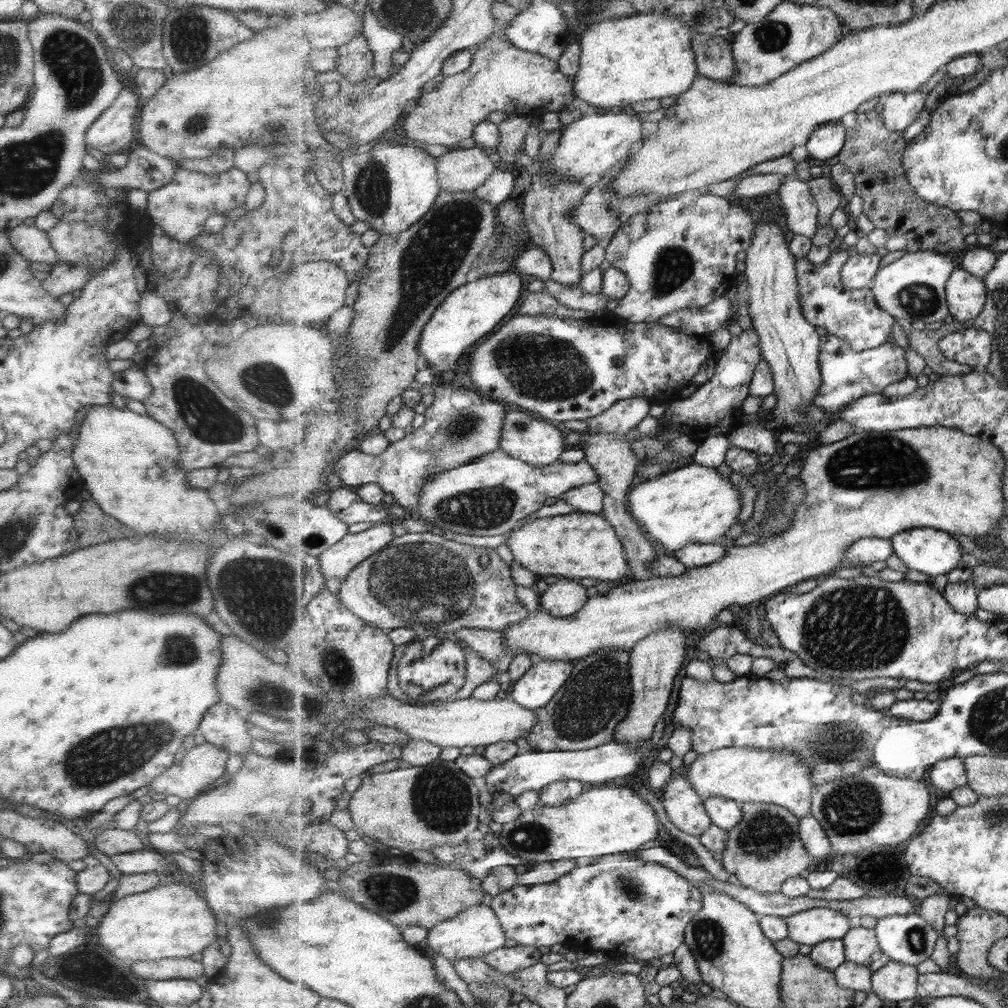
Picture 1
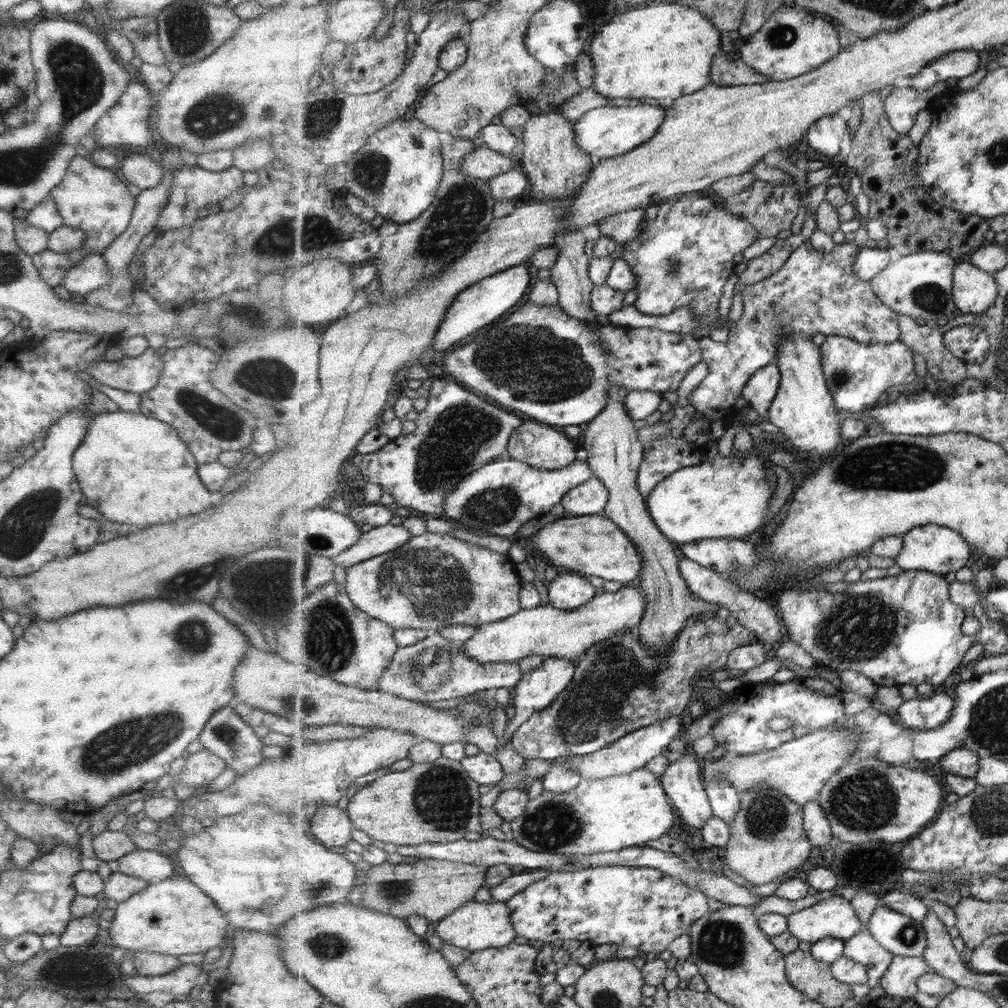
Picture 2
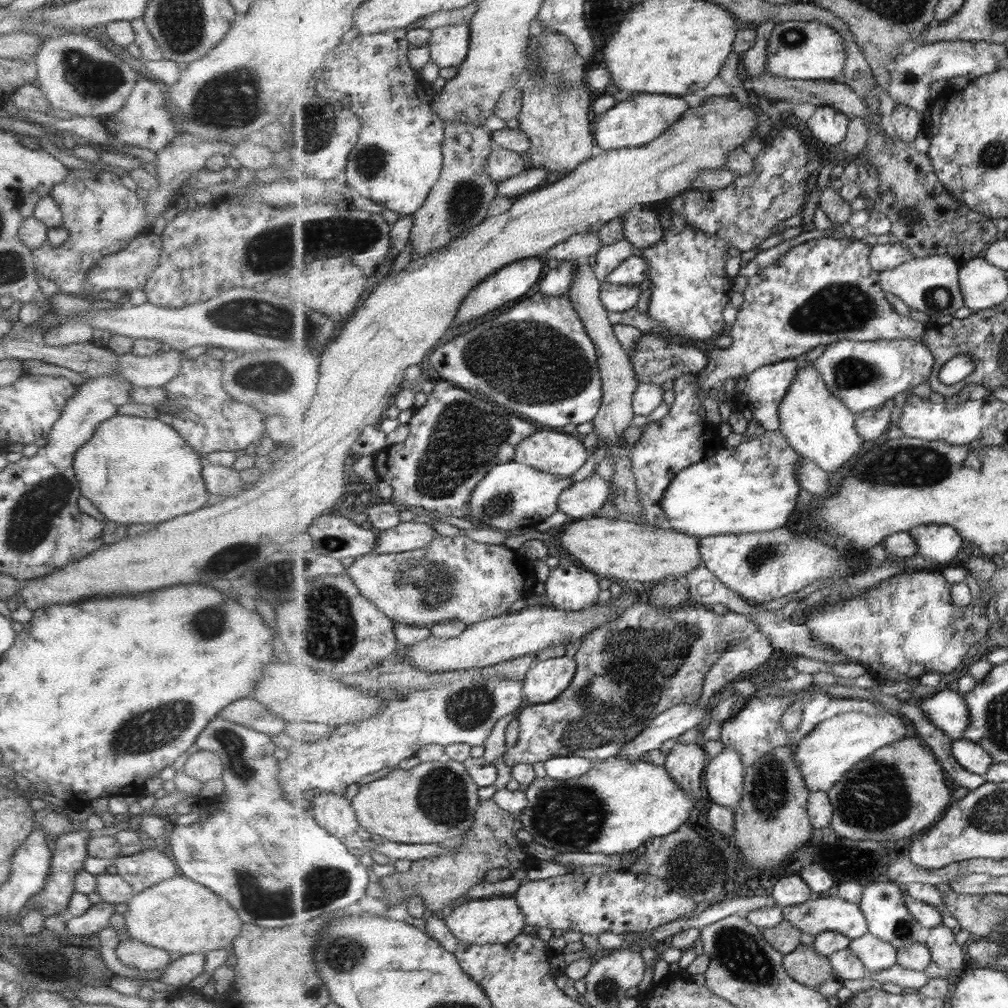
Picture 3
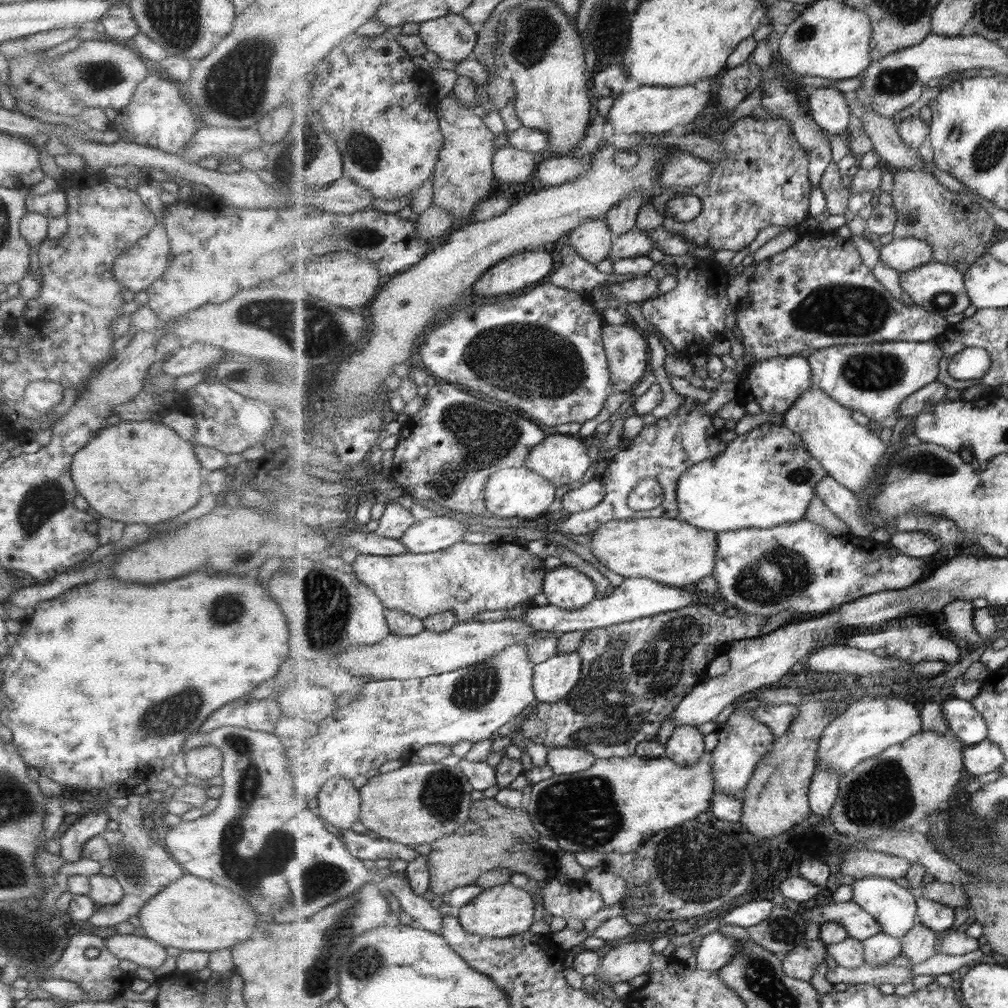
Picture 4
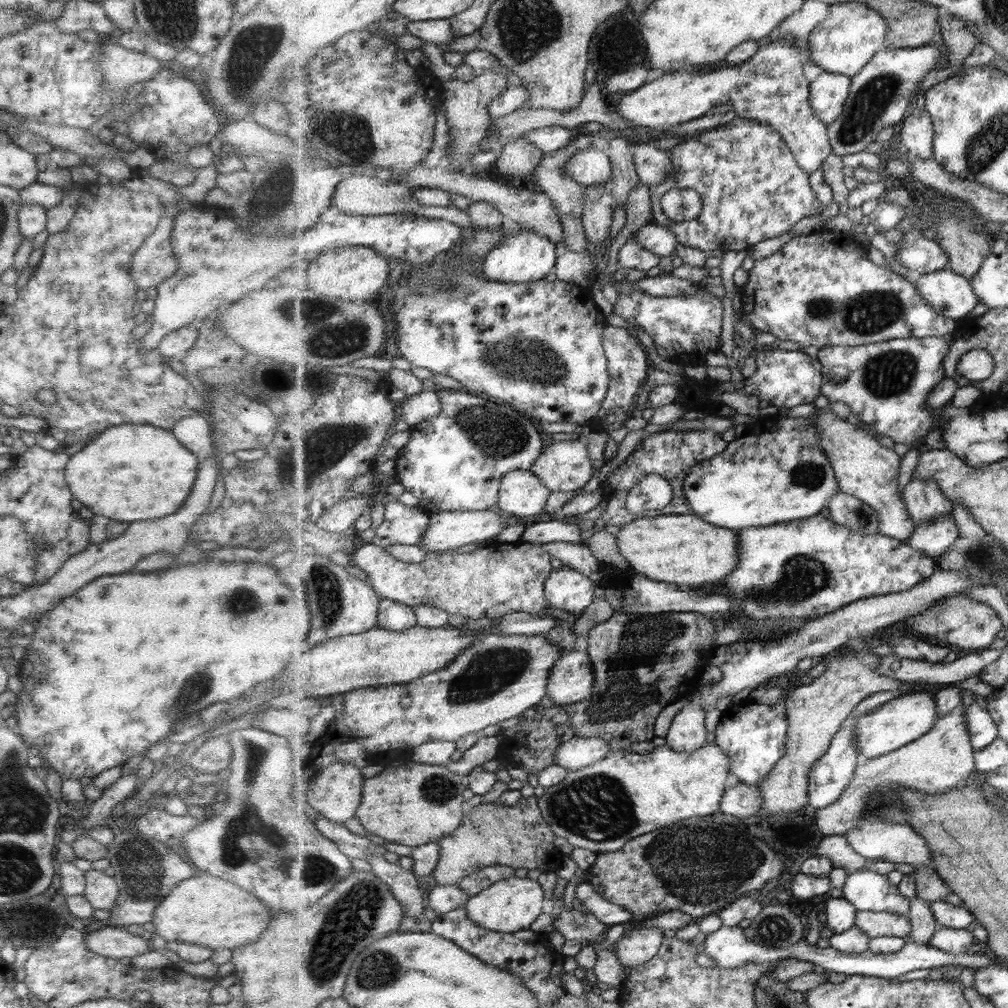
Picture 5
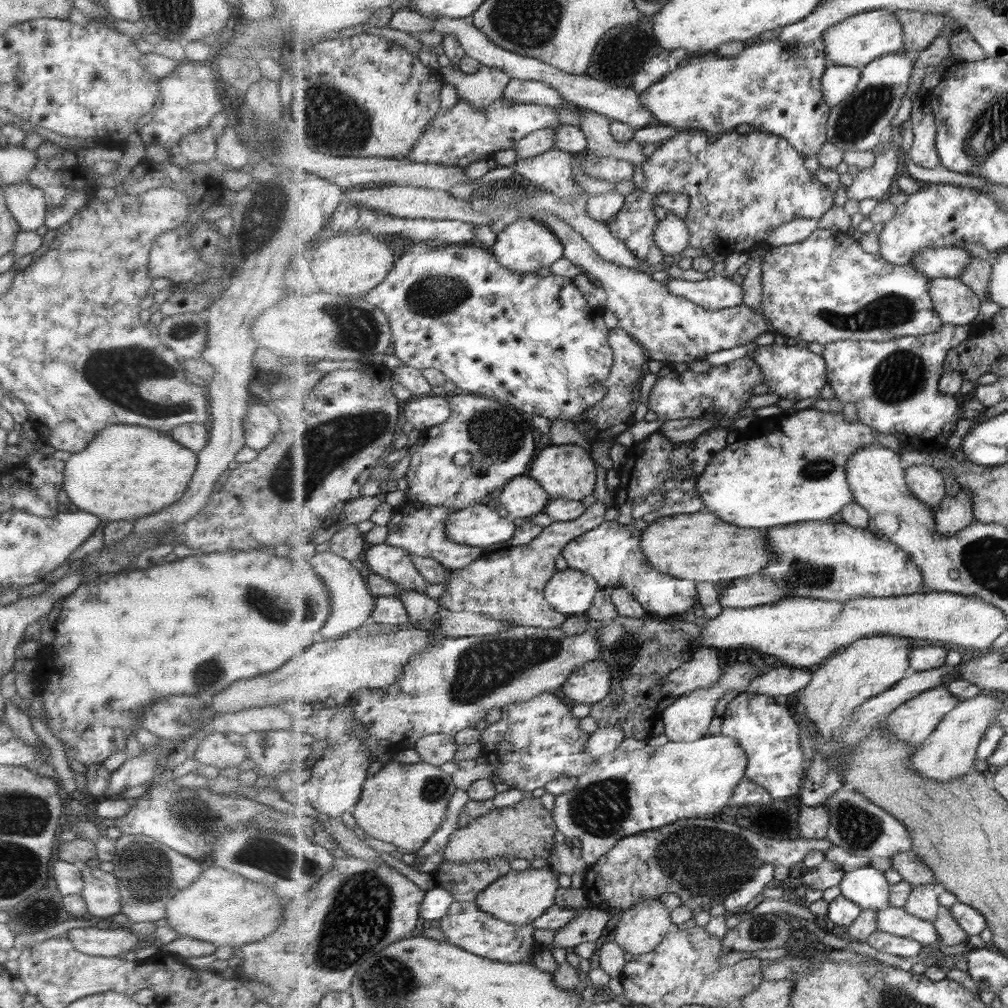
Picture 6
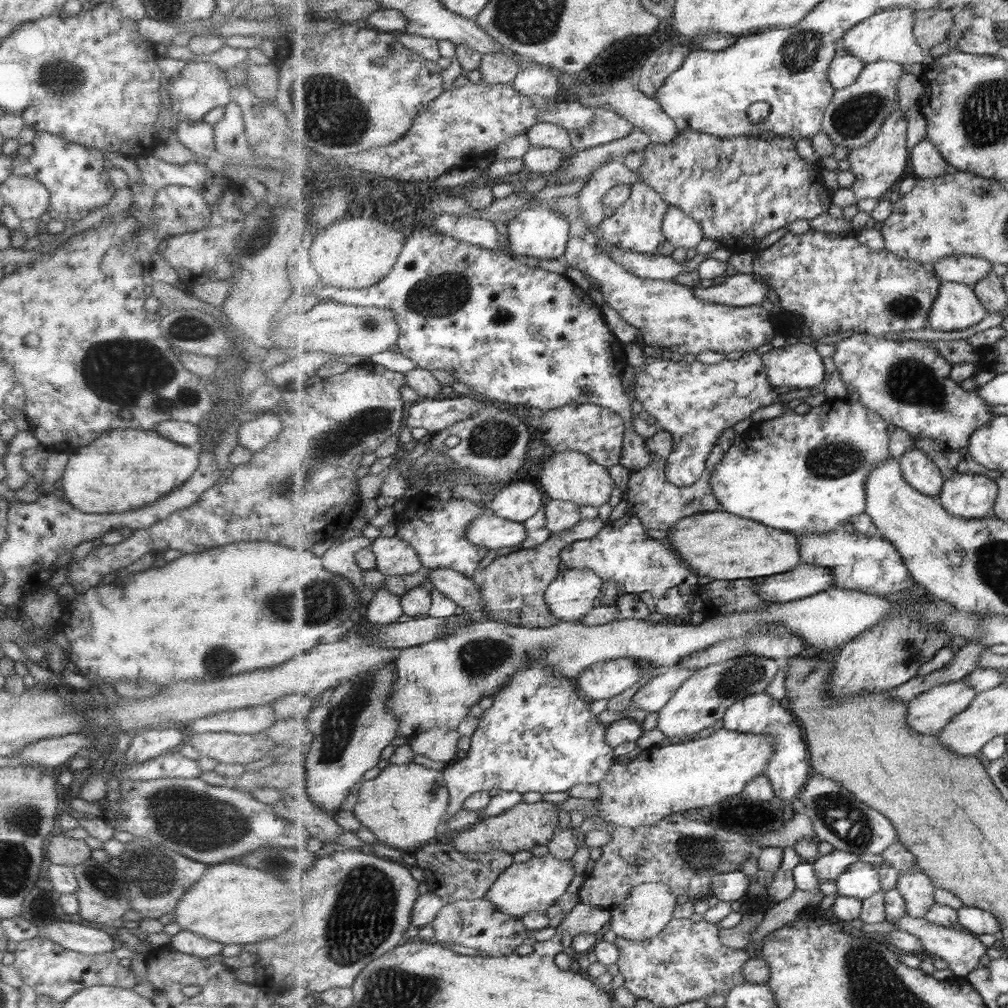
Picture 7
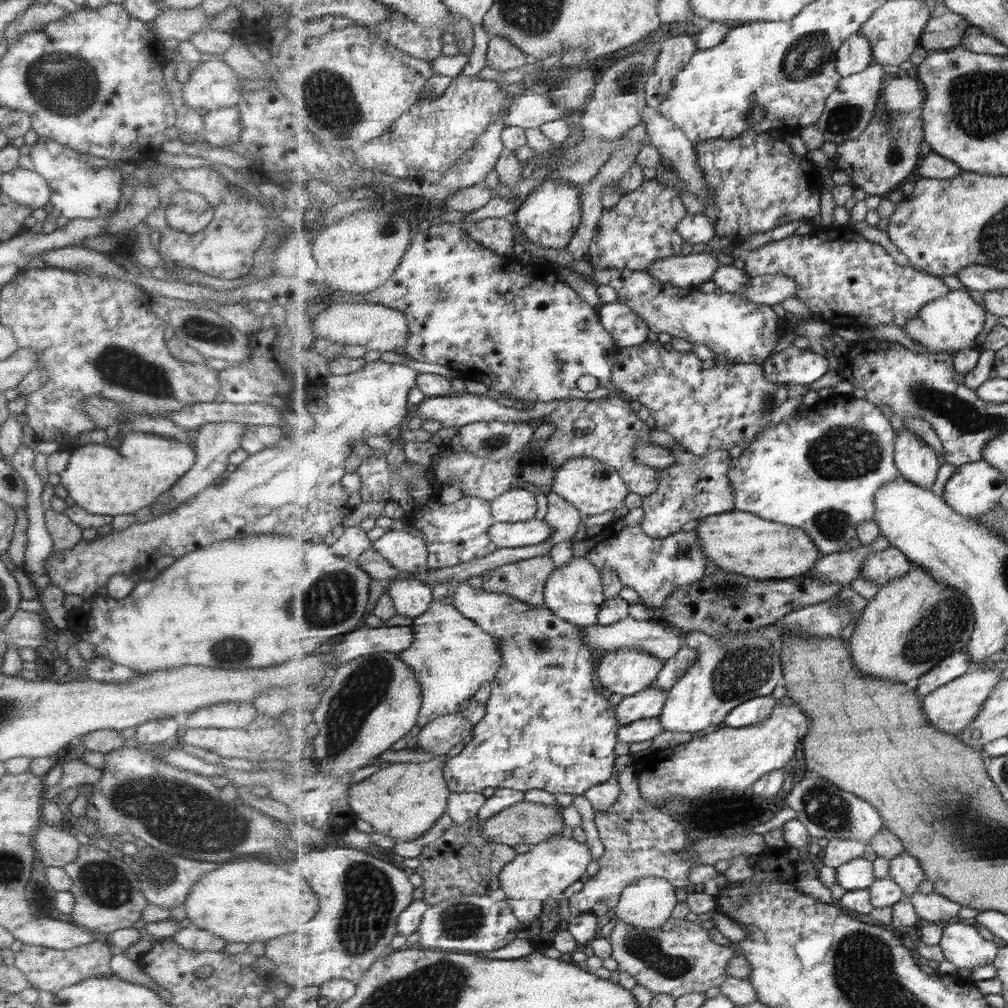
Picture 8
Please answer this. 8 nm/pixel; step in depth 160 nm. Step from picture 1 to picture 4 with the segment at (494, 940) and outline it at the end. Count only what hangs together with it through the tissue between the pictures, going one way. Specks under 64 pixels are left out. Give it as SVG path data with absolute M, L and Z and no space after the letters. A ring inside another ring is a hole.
M511 883L488 888L483 894L475 898L471 904L459 910L458 915L460 922L467 932L478 934L483 937L505 938L527 932L531 930L531 926L535 924L535 904L531 896L532 894L529 891L523 890L520 887L515 887Z

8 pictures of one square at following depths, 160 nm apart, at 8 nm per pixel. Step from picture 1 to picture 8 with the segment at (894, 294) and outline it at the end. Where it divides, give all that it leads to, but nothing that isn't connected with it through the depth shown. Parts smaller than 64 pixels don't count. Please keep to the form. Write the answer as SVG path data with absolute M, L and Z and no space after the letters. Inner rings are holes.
M953 289L947 296L926 304L915 319L903 328L911 336L911 340L921 343L926 348L926 352L959 352L966 348L978 348L975 338L985 328L985 316L987 311L971 298L967 289Z

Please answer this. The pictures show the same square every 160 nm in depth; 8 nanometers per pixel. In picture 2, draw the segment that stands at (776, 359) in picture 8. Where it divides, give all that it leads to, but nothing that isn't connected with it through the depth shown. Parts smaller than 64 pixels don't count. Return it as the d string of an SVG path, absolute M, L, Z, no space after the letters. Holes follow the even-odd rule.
M772 362L759 369L743 389L742 397L748 400L752 408L758 412L757 423L761 430L769 432L768 434L780 432L780 428L768 420L768 414L774 398L778 395L781 381L782 371Z

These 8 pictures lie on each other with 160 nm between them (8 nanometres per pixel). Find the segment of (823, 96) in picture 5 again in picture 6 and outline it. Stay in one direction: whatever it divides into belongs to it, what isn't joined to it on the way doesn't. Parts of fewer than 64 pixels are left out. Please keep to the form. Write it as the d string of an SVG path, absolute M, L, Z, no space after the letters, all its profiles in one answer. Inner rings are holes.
M828 65L822 76L822 90L825 91L826 103L831 109L854 94L861 77L861 68Z

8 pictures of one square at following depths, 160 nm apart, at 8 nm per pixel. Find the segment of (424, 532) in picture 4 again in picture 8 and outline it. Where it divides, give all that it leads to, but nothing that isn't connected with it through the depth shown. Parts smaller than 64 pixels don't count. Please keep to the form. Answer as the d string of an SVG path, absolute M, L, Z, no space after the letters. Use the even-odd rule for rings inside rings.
M531 519L514 523L496 521L489 533L498 548L521 548L548 541L553 530L547 521Z

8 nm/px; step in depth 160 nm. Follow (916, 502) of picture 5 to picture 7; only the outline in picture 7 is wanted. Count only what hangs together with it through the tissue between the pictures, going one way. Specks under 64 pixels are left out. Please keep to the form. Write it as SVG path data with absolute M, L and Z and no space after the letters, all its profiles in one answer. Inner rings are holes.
M911 448L900 459L903 476L915 490L923 494L938 496L942 493L945 475L936 462L919 448Z

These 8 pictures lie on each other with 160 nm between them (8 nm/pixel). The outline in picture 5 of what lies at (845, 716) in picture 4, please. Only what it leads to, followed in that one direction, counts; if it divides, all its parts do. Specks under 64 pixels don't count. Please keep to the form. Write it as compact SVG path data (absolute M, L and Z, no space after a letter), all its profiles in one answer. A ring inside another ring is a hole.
M919 692L915 694L905 694L901 698L893 698L889 704L879 706L877 710L861 716L856 722L857 728L857 749L862 756L862 761L872 758L879 758L900 750L903 746L911 745L925 734L929 734L934 729L934 724L938 720L939 706L938 700L931 694Z

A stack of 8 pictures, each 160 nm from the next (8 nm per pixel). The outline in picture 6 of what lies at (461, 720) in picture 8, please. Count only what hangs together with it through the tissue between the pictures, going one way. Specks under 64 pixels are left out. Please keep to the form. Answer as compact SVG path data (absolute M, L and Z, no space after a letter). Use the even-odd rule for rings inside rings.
M431 734L421 738L414 749L419 753L422 762L433 766L443 766L453 761L459 744L456 737L443 734Z

